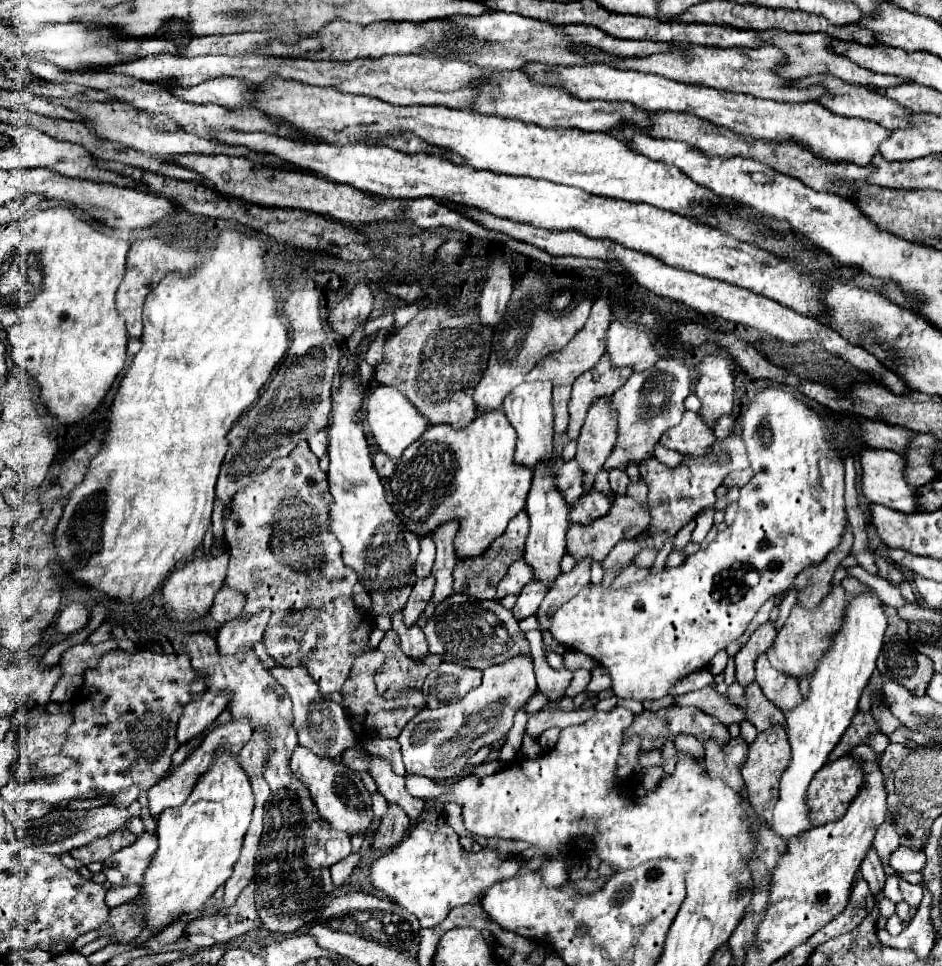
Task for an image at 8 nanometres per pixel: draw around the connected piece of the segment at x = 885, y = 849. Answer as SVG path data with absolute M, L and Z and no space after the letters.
M887 818L887 822L883 822L883 826L879 826L877 834L875 834L875 840L873 840L873 846L877 850L877 854L881 856L883 860L883 866L885 866L885 872L887 874L893 874L893 870L889 868L889 854L899 846L899 834L897 834L897 826L891 818Z

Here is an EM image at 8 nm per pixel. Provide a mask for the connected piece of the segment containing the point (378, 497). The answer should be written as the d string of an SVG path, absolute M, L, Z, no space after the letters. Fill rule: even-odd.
M343 376L337 390L333 390L331 394L333 412L327 426L329 432L327 478L331 484L333 502L329 506L329 514L331 532L343 546L343 562L359 574L359 582L373 596L371 612L377 616L383 610L387 610L387 614L403 610L417 578L413 566L419 554L419 538L413 534L395 532L397 528L401 528L401 522L393 512L391 502L385 500L383 480L373 468L365 434L355 420L357 412L361 410L361 400L363 390L357 388L351 376Z

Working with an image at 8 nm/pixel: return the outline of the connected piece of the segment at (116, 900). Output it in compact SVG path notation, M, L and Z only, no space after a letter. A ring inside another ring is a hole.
M111 886L107 892L107 906L115 908L121 906L123 902L129 902L131 898L137 898L137 894L141 892L139 886ZM123 900L123 902L121 902Z

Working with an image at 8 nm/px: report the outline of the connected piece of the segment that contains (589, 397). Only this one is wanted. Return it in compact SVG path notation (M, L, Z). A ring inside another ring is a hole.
M605 356L589 372L577 378L577 382L573 384L573 394L569 402L569 412L571 412L571 420L567 428L569 438L579 436L579 430L583 426L585 414L591 402L599 396L613 394L617 388L621 388L627 382L629 374L631 374L631 368L611 366L611 360Z

